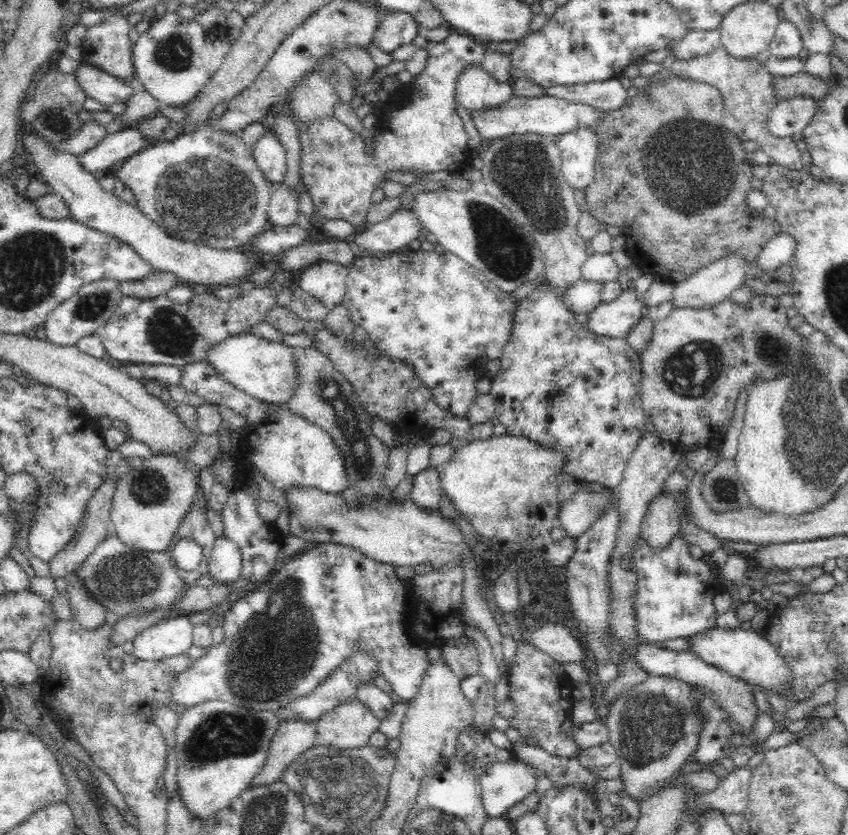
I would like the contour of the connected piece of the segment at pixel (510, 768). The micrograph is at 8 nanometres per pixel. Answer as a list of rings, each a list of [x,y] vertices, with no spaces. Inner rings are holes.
[[[515,755],[478,770],[481,800],[489,818],[499,818],[536,788],[536,768]]]

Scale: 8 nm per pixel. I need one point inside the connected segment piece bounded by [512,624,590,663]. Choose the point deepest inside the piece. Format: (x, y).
(554, 640)

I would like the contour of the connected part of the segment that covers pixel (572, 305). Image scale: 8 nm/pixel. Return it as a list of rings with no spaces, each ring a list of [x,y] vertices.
[[[580,279],[565,288],[560,299],[574,315],[589,313],[601,303],[602,292],[603,283]]]

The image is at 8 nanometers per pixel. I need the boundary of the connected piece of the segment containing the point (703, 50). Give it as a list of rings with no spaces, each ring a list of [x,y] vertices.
[[[719,29],[689,30],[680,42],[671,49],[671,56],[680,60],[688,60],[713,53],[722,46]]]

